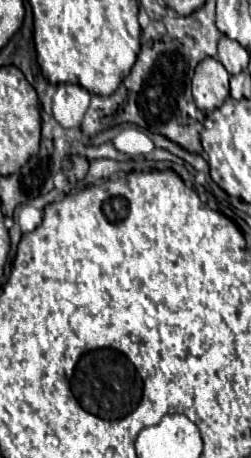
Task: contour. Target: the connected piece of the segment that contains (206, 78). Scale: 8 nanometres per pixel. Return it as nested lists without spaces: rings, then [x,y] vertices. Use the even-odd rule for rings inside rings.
[[[205,58],[193,76],[193,98],[199,110],[211,112],[229,96],[229,74],[215,58]]]

